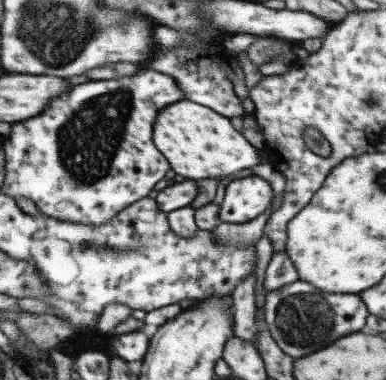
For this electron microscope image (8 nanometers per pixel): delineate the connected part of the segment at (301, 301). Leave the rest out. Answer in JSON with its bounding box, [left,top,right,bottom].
[263,280,368,358]

